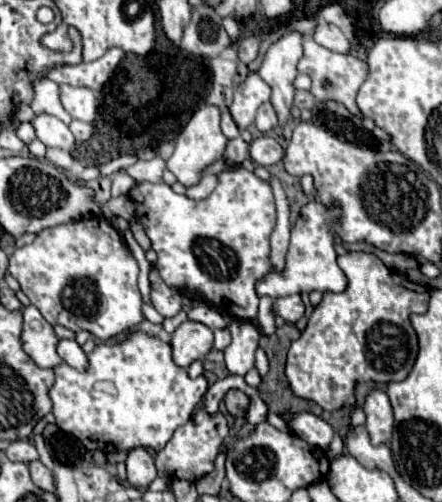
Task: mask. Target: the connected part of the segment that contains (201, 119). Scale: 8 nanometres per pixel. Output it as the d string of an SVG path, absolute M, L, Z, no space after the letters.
M207 105L205 107L199 107L193 117L189 119L189 123L183 127L183 131L179 133L177 141L175 141L175 153L171 155L171 159L167 161L167 169L187 187L195 185L199 179L201 179L201 171L223 157L223 151L225 151L225 135L221 133L221 127L219 127L219 119L221 119L221 109L219 107L213 107L213 105Z

